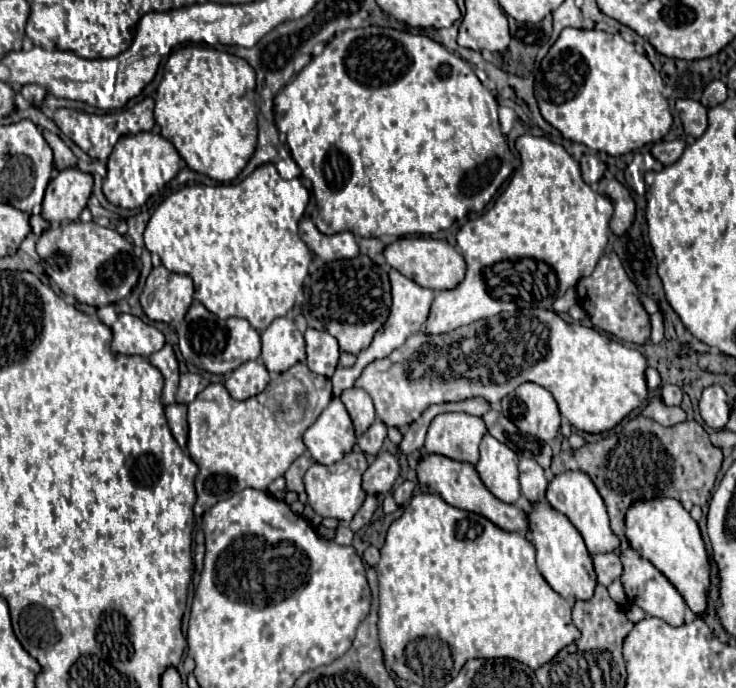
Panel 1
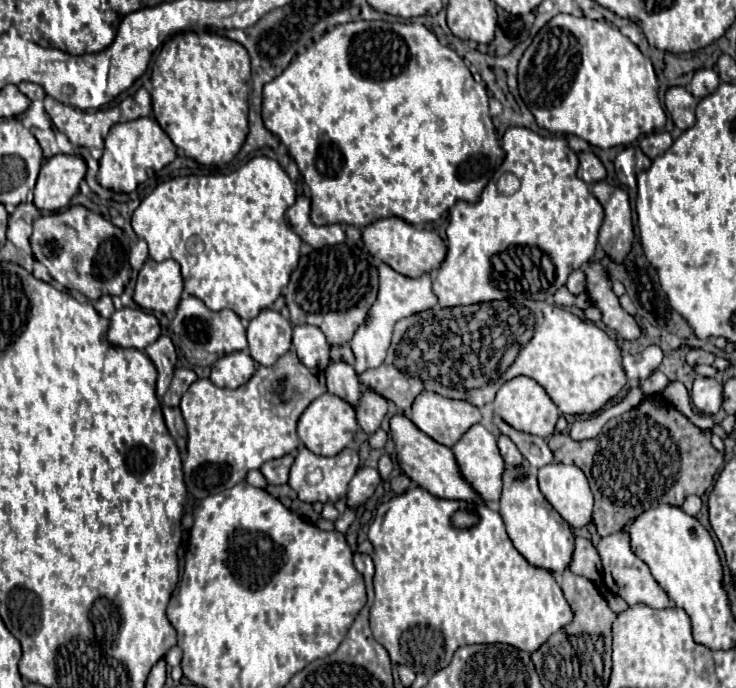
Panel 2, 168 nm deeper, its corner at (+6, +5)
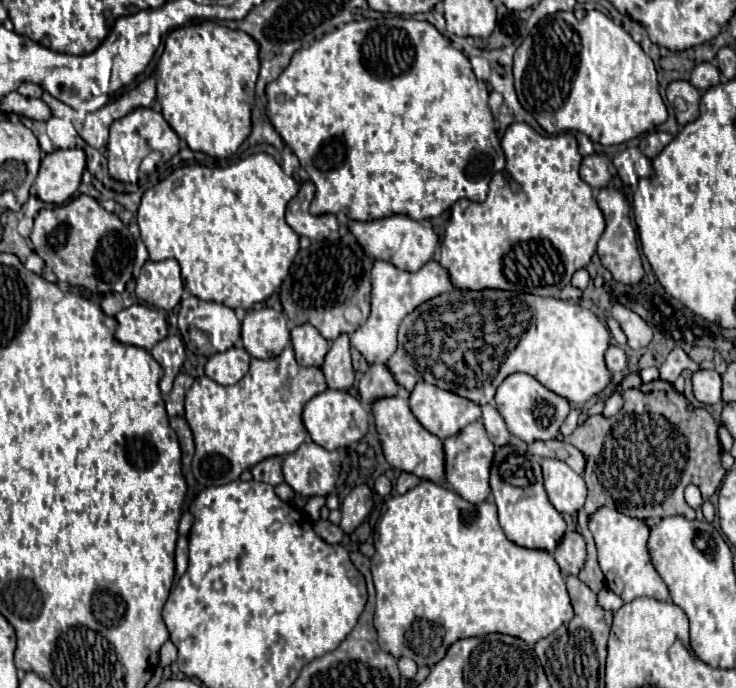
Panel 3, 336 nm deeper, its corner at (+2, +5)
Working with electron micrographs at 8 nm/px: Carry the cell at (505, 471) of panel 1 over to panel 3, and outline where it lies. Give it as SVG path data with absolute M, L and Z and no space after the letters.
M472 422L456 436L450 436L444 440L444 452L446 452L446 482L468 502L484 502L492 494L492 488L488 488L488 476L492 468L492 456L494 456L494 444L488 440L488 434L484 432L484 424Z

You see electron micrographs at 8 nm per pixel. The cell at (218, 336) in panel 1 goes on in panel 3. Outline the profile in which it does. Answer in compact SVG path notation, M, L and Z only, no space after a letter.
M184 294L180 302L178 330L182 336L188 336L188 340L196 346L198 352L208 352L208 356L212 352L226 352L240 340L240 320L236 318L232 308L216 302L202 302L192 294Z

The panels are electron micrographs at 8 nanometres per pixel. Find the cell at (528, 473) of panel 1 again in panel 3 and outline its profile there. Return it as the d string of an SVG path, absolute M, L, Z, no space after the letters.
M490 404L482 406L482 420L484 420L486 432L488 432L488 436L490 436L490 440L496 448L502 448L504 444L510 444L512 434L508 432L504 418L500 416L500 412L494 406L490 406Z

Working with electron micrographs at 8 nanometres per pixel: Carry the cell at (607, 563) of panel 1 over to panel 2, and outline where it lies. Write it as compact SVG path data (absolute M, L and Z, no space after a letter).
M576 536L574 554L572 554L572 562L570 562L568 570L574 574L580 574L580 576L586 576L590 580L600 578L600 556L588 538Z

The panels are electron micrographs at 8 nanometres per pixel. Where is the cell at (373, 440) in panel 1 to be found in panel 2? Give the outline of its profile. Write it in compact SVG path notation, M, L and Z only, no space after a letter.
M366 388L362 392L360 404L356 408L356 418L358 418L360 428L368 434L376 432L380 428L382 418L386 416L386 410L388 410L388 400L384 396L380 396L378 392Z

